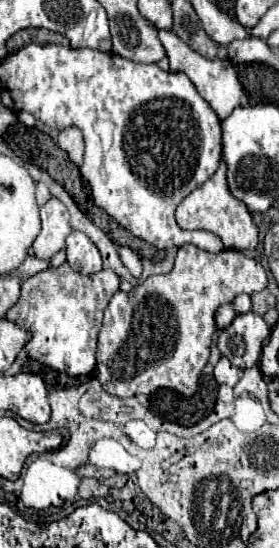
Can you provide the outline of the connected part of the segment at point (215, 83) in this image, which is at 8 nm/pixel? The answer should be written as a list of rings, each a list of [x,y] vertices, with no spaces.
[[[161,30],[159,32],[159,40],[167,52],[169,58],[169,68],[171,72],[183,72],[189,76],[189,80],[195,84],[197,92],[207,100],[207,104],[215,110],[215,114],[223,120],[225,116],[229,116],[229,112],[233,112],[233,108],[237,106],[247,106],[249,98],[245,94],[245,90],[237,78],[237,72],[230,59],[209,60],[201,54],[197,54],[191,46],[187,46],[175,32],[171,30]]]

